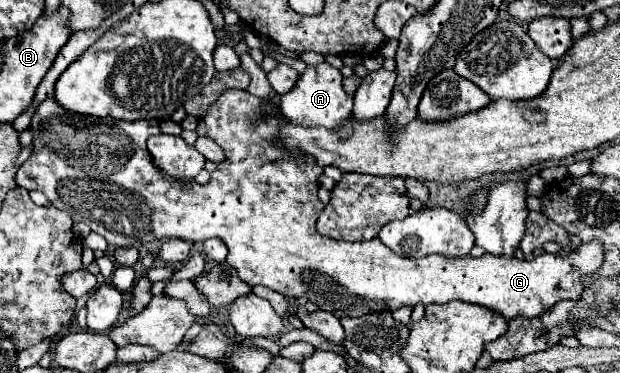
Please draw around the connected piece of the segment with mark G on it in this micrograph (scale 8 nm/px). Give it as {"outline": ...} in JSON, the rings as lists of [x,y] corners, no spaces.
{"outline":[[[226,90],[206,112],[204,118],[200,118],[198,122],[198,136],[208,136],[212,138],[224,152],[224,160],[216,166],[216,170],[212,172],[212,178],[210,182],[204,186],[204,184],[198,184],[196,180],[178,180],[178,178],[170,178],[168,174],[164,174],[164,170],[158,170],[158,166],[152,162],[152,156],[148,154],[148,148],[146,148],[146,140],[150,136],[156,136],[160,134],[160,118],[152,118],[152,120],[134,120],[134,122],[126,122],[126,120],[116,120],[116,118],[92,118],[92,116],[86,116],[86,114],[72,114],[70,110],[64,110],[54,98],[46,98],[34,112],[32,116],[32,124],[30,124],[30,130],[34,132],[34,140],[32,140],[32,156],[18,168],[16,172],[16,184],[26,188],[26,190],[40,190],[42,194],[48,196],[48,200],[58,208],[58,210],[64,210],[70,214],[70,218],[76,222],[84,222],[90,226],[92,232],[100,234],[106,238],[108,244],[112,246],[118,246],[118,248],[126,248],[126,246],[136,246],[136,242],[140,244],[150,244],[150,242],[156,242],[156,240],[164,240],[164,238],[182,238],[182,240],[190,240],[190,242],[204,242],[208,238],[220,238],[226,246],[228,246],[228,258],[226,262],[238,270],[238,276],[248,282],[250,286],[268,286],[270,290],[276,290],[280,294],[284,294],[286,298],[306,298],[310,302],[314,302],[320,310],[326,310],[326,312],[332,312],[336,318],[352,318],[352,316],[364,316],[364,314],[378,314],[378,312],[394,312],[402,306],[418,306],[418,304],[444,304],[444,302],[450,302],[450,300],[462,300],[462,302],[470,302],[470,304],[478,304],[478,306],[486,306],[490,310],[494,310],[496,314],[512,320],[512,318],[536,318],[540,314],[544,314],[546,310],[550,310],[556,302],[560,300],[576,300],[580,298],[580,294],[584,294],[584,286],[580,284],[580,276],[582,274],[592,274],[594,270],[598,270],[604,262],[604,250],[598,242],[590,242],[590,244],[580,244],[576,252],[572,254],[540,254],[540,256],[534,256],[534,258],[528,258],[528,260],[518,260],[518,258],[500,258],[500,256],[494,256],[494,254],[486,254],[482,258],[472,258],[472,256],[466,256],[466,258],[456,258],[456,260],[448,260],[444,256],[438,256],[438,254],[432,254],[432,256],[426,256],[426,258],[402,258],[398,254],[394,254],[388,246],[384,246],[378,238],[372,238],[372,240],[364,240],[364,242],[340,242],[340,240],[332,240],[332,238],[324,238],[316,232],[316,219],[324,209],[324,204],[320,202],[318,198],[318,176],[322,174],[322,168],[316,164],[316,160],[312,156],[296,156],[292,154],[292,150],[288,150],[280,138],[280,124],[282,124],[282,118],[280,118],[280,110],[272,112],[272,114],[266,114],[266,102],[264,98],[258,98],[246,90]]]}

